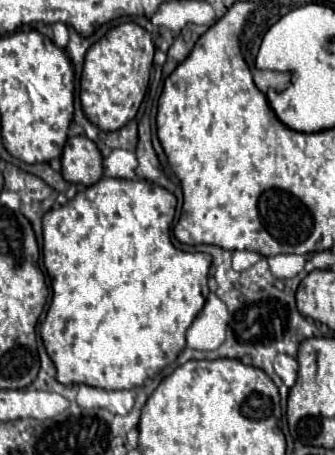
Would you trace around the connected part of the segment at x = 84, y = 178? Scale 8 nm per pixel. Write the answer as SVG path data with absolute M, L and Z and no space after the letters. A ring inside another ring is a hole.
M71 136L61 156L61 174L67 182L93 186L103 176L103 156L87 136Z

